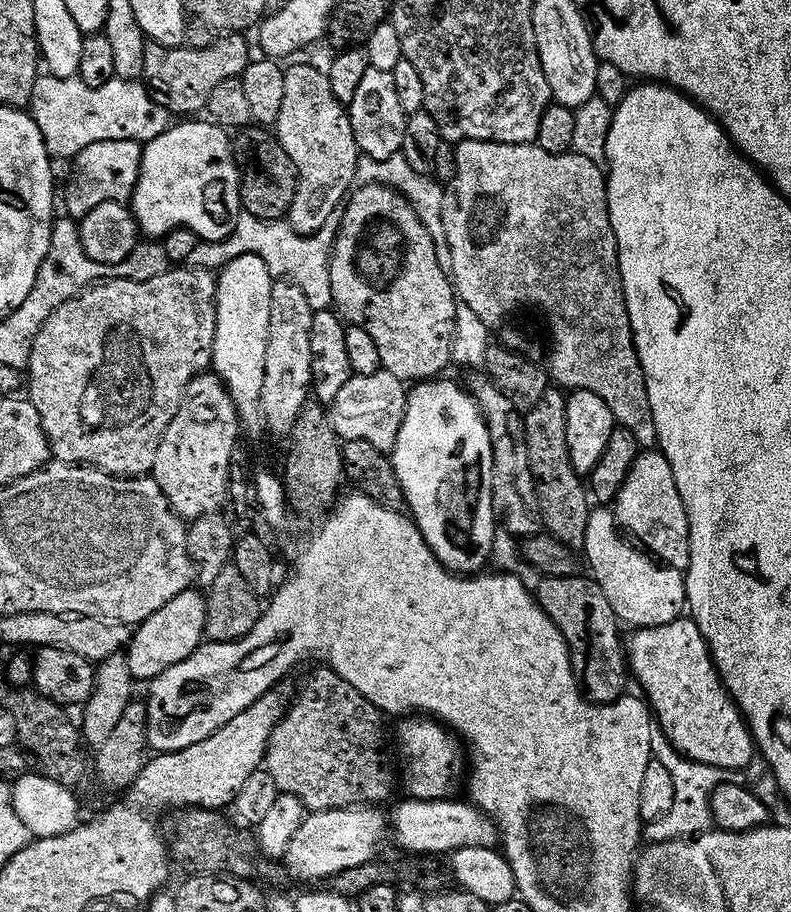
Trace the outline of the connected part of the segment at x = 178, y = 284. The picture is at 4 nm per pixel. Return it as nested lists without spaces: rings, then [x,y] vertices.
[[[176,266],[165,270],[162,278],[150,278],[150,282],[134,282],[133,280],[105,280],[84,289],[79,296],[66,302],[42,326],[38,338],[34,342],[34,350],[30,354],[30,362],[26,369],[26,388],[29,388],[30,399],[42,418],[42,426],[52,444],[52,455],[61,464],[79,464],[89,468],[98,468],[111,476],[135,478],[147,476],[154,466],[154,458],[158,454],[158,446],[170,426],[174,422],[174,414],[182,406],[182,397],[194,382],[196,376],[203,376],[212,368],[212,351],[216,337],[216,282],[217,277],[207,268],[195,266]]]

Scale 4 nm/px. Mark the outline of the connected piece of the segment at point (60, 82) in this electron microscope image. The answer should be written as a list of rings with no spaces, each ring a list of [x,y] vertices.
[[[41,74],[34,86],[30,115],[42,132],[46,150],[57,161],[71,161],[86,146],[94,146],[94,142],[136,140],[145,146],[170,127],[170,113],[154,102],[143,83],[119,78],[101,88],[91,88],[79,76],[58,78]]]

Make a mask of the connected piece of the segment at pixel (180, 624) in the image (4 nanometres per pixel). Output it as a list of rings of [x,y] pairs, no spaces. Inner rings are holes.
[[[189,590],[178,594],[158,614],[146,618],[132,633],[132,642],[126,649],[130,674],[136,682],[157,680],[170,666],[178,666],[178,662],[186,662],[190,654],[194,654],[205,643],[206,606],[205,593],[200,590]]]

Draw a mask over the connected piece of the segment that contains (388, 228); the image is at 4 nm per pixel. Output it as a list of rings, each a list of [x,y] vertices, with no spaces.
[[[365,184],[357,187],[351,193],[350,199],[343,205],[340,229],[336,234],[336,244],[332,248],[332,255],[328,261],[330,266],[330,286],[332,287],[332,302],[335,311],[349,325],[355,328],[366,330],[370,338],[374,338],[378,347],[378,354],[381,355],[383,369],[396,376],[405,384],[423,382],[433,379],[447,365],[452,362],[452,343],[455,339],[456,329],[456,309],[458,307],[458,297],[455,293],[455,285],[452,284],[449,273],[445,271],[439,262],[439,254],[435,246],[434,238],[430,236],[430,231],[426,230],[418,214],[412,209],[410,201],[395,189],[389,188],[385,184]]]

